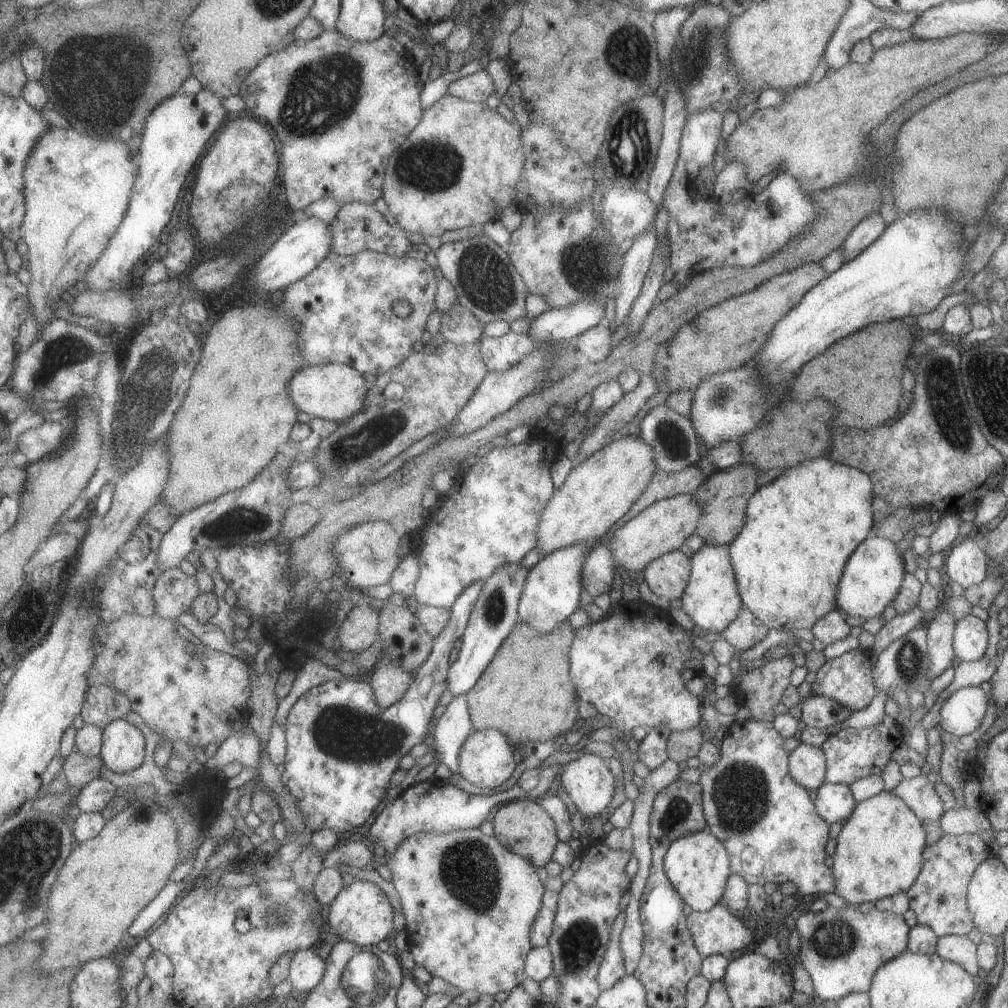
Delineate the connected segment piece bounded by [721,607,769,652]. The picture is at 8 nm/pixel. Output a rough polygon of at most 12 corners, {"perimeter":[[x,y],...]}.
{"perimeter":[[742,607],[721,636],[741,652],[768,636],[769,629]]}

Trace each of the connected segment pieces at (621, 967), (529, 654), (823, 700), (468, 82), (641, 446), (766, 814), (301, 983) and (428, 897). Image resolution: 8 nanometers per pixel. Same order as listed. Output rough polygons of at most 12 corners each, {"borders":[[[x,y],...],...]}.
{"borders":[[[622,911],[612,927],[611,943],[598,982],[610,990],[627,975],[620,946],[626,922]],[[524,620],[469,690],[476,730],[552,742],[580,718],[578,630]],[[824,695],[802,700],[807,727],[829,730],[852,716]],[[490,72],[454,81],[448,93],[483,103],[496,94]],[[631,431],[591,454],[550,500],[544,555],[621,523],[656,472]],[[735,721],[703,770],[708,830],[751,884],[836,893],[829,825],[846,784],[815,803],[773,721]],[[297,953],[289,978],[303,997],[322,984],[328,959]],[[475,828],[388,864],[419,965],[463,991],[529,978],[538,868]]]}

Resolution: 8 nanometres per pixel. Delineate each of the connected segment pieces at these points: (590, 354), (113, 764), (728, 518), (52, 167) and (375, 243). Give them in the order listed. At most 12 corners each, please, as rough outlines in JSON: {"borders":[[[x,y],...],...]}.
{"borders":[[[606,323],[576,339],[584,361],[599,363],[611,353]],[[126,719],[105,729],[102,758],[116,773],[142,768],[146,734]],[[716,470],[693,498],[703,544],[729,545],[746,524],[760,470]],[[56,126],[26,168],[31,301],[88,278],[140,176],[124,142]],[[375,204],[343,205],[334,251],[404,258],[419,248]]]}

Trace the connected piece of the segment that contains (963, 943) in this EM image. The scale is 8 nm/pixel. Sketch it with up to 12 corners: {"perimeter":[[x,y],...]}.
{"perimeter":[[967,935],[938,937],[941,958],[978,974],[977,946]]}

